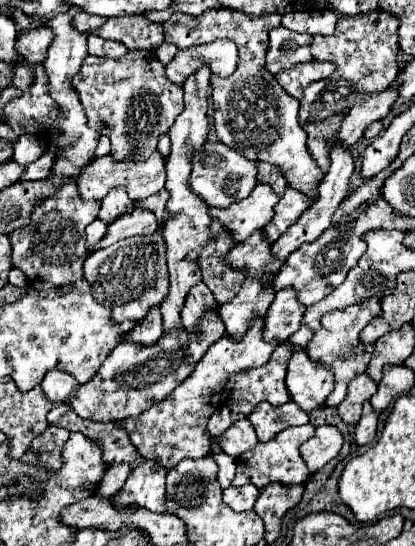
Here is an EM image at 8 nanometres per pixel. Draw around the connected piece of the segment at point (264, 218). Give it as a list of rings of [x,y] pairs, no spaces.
[[[257,185],[251,195],[225,209],[209,207],[211,219],[221,221],[225,231],[235,243],[245,241],[253,231],[263,229],[273,219],[273,207],[279,197],[267,185]]]

